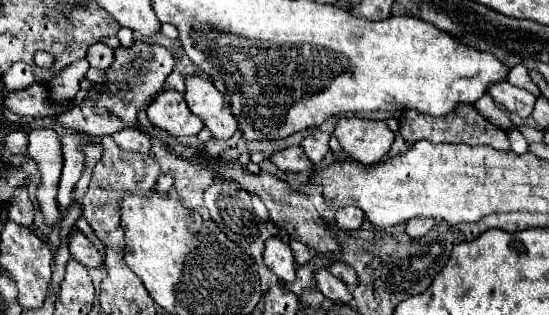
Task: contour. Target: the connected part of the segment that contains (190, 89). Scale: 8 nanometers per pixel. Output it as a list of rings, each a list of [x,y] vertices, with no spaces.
[[[189,75],[185,79],[185,99],[191,113],[203,119],[205,127],[213,131],[215,139],[229,139],[235,133],[237,121],[231,113],[231,105],[215,89],[211,79]]]

